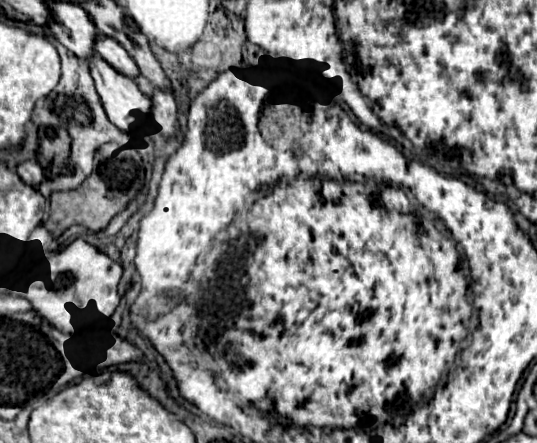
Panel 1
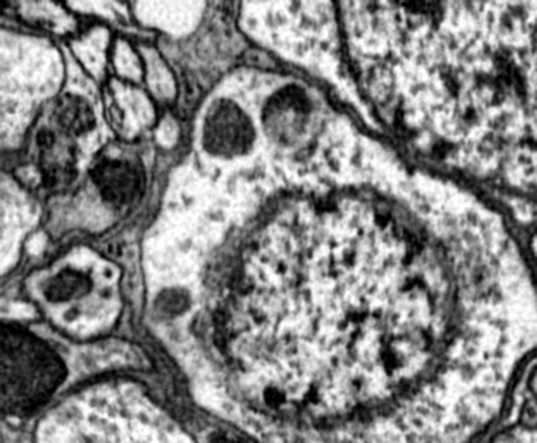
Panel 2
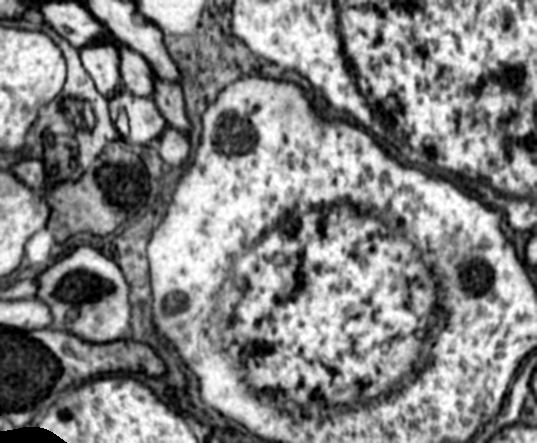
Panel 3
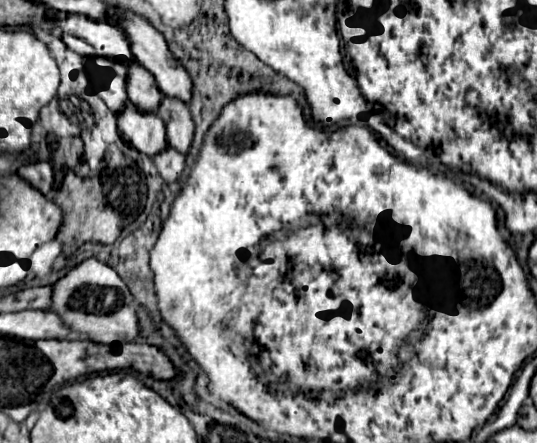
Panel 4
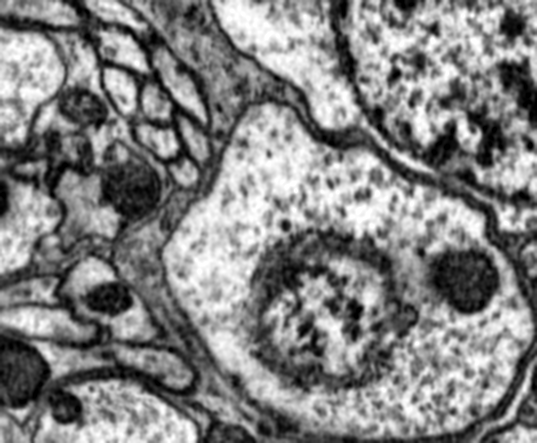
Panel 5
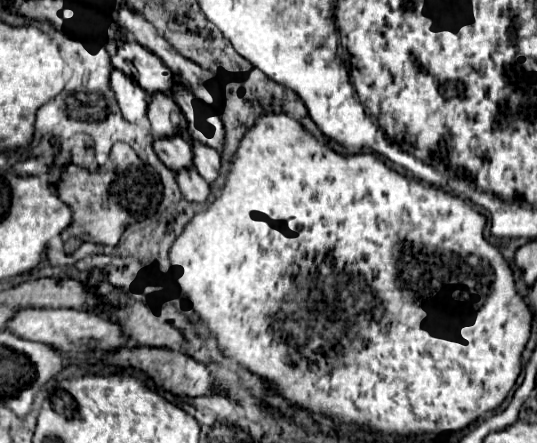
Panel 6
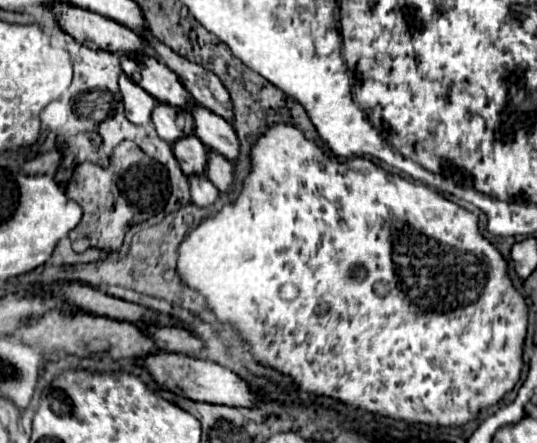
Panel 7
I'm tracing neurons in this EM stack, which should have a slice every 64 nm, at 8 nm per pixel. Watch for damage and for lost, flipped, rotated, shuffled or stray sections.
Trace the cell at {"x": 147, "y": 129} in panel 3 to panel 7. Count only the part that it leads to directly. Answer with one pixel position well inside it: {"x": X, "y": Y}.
{"x": 191, "y": 154}

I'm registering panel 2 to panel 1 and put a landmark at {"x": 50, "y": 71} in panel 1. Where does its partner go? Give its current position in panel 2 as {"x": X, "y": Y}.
{"x": 53, "y": 76}

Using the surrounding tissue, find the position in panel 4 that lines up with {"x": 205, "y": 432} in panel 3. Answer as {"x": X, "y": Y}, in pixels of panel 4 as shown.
{"x": 203, "y": 429}

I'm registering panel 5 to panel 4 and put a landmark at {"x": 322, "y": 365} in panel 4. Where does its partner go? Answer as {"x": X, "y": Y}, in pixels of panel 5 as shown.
{"x": 323, "y": 367}

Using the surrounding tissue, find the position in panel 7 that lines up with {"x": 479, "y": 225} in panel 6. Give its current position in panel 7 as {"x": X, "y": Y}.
{"x": 479, "y": 222}

